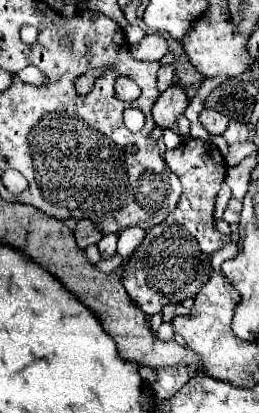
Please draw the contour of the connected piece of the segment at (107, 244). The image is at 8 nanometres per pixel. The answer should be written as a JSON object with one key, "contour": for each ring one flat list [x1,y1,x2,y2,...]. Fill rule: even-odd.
{"contour":[[105,234,101,240,99,240,99,252,103,258,109,258,115,254,115,248,117,248,117,234]]}

